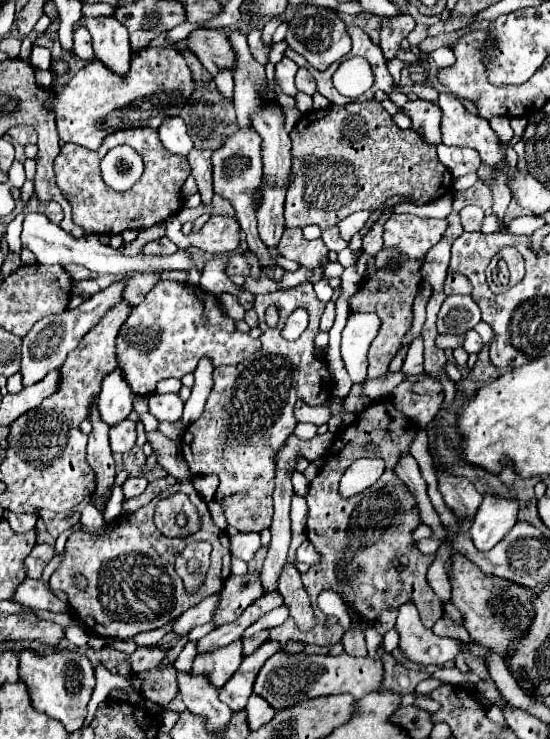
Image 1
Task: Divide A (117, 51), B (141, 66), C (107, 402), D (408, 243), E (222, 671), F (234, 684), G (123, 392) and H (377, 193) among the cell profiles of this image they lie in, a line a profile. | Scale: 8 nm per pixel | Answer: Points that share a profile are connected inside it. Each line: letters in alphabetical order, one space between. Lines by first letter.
A
B
C G
D
E
F
H

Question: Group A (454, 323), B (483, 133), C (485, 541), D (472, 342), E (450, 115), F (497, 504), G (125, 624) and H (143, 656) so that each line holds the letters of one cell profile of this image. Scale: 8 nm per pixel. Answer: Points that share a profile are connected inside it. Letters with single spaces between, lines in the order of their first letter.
A
B E
C F
D
G
H

